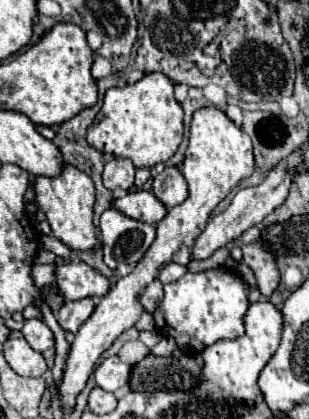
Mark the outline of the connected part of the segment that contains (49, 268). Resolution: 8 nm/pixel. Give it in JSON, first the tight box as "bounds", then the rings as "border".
{"bounds":[31,265,53,289],"border":[[[33,265],[31,267],[31,277],[35,285],[41,289],[47,289],[53,285],[53,265]]]}

